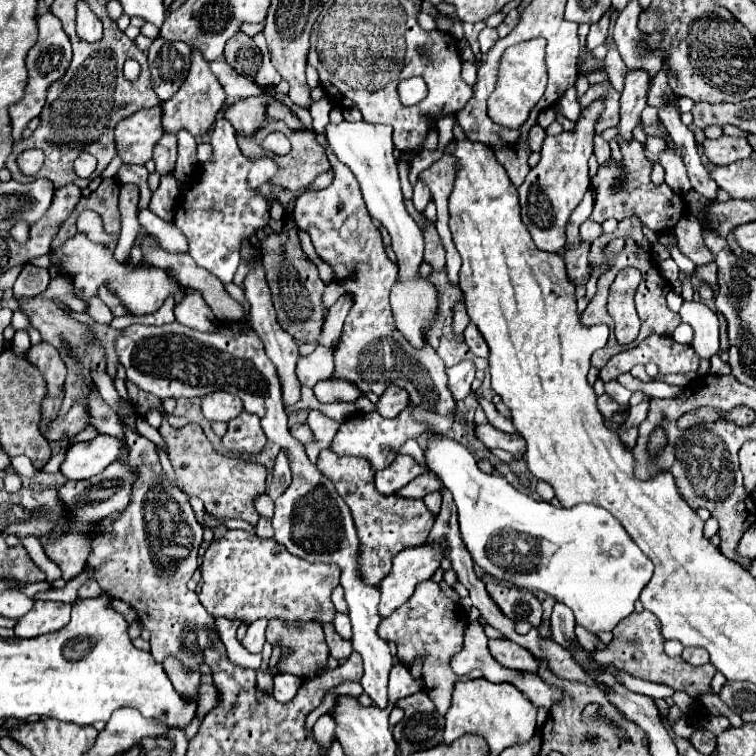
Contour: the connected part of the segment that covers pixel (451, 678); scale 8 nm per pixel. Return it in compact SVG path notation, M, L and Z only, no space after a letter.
M431 579L425 583L419 583L413 597L407 603L403 603L391 617L387 617L379 623L379 631L381 633L387 631L385 641L393 641L397 645L401 663L413 663L413 659L417 655L425 657L423 673L425 673L427 695L437 705L437 711L441 715L445 715L447 709L451 707L451 695L453 695L457 681L483 677L481 671L471 671L471 675L457 677L449 667L449 659L463 649L465 625L467 625L467 615L465 615L463 607L459 603L451 601L443 593L443 589Z

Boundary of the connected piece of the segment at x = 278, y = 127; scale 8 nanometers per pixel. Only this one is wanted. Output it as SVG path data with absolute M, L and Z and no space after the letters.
M275 121L275 123L269 123L269 125L265 125L265 127L261 127L261 129L257 131L257 135L253 135L253 137L249 137L249 139L245 139L245 137L237 137L241 151L243 151L245 155L249 155L251 159L253 159L253 157L257 159L259 143L263 141L263 135L267 135L267 133L271 133L271 131L281 131L281 133L285 133L287 139L291 141L291 151L289 151L287 155L283 155L283 157L279 157L279 155L269 155L269 157L277 163L277 167L279 167L279 171L275 173L275 177L273 177L269 183L271 183L271 185L279 185L279 187L283 187L283 189L295 193L295 199L297 199L297 197L299 197L299 195L301 195L301 193L303 193L303 191L315 181L317 175L321 175L321 173L325 173L325 171L331 171L329 159L327 159L323 147L315 141L315 135L313 135L313 133L309 133L309 131L295 131L295 129L289 129L289 127L285 127L283 121Z

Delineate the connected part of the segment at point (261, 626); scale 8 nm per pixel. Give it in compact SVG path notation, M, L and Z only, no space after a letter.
M257 619L249 625L241 645L251 651L251 653L261 653L263 645L265 645L265 627L267 627L267 621L265 619Z

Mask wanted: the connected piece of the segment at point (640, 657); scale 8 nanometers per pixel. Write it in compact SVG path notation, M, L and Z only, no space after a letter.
M641 611L641 613L631 613L627 619L623 619L615 629L613 629L613 639L609 645L605 645L603 651L595 651L595 661L603 667L615 667L619 671L625 671L633 677L653 681L653 683L663 683L673 687L675 691L685 691L691 697L697 697L699 693L711 691L711 679L715 675L715 667L711 663L703 667L689 667L681 657L667 657L663 651L663 635L657 623L657 617L651 611Z

